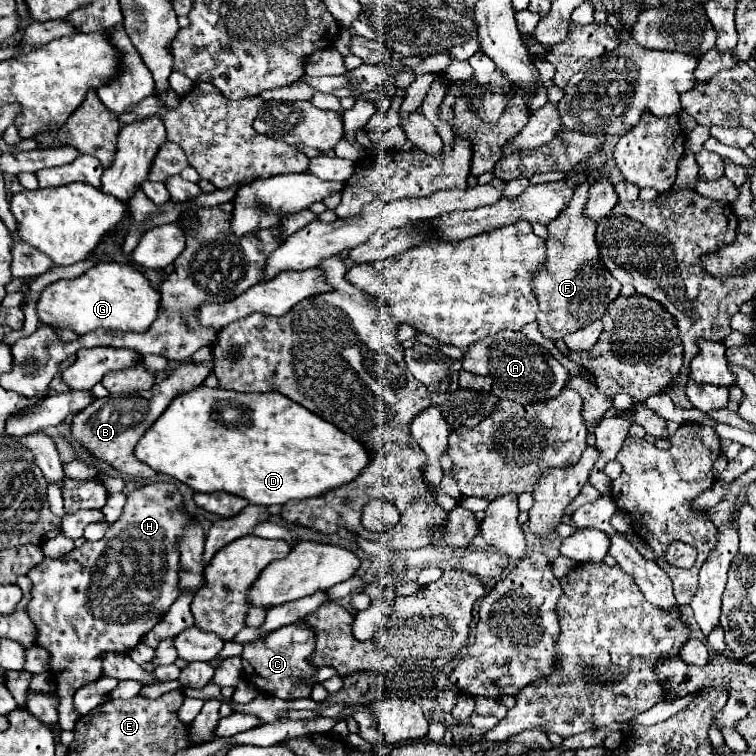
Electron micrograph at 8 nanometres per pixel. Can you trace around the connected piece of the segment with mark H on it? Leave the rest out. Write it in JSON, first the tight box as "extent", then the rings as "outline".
{"extent":[27,482,193,732],"outline":[[[155,482],[135,488],[127,494],[123,516],[107,530],[101,540],[85,540],[83,546],[73,548],[59,560],[45,558],[27,574],[33,582],[27,612],[37,626],[37,644],[51,654],[51,672],[57,680],[55,692],[61,696],[57,710],[63,730],[73,732],[79,718],[73,708],[73,694],[81,686],[101,676],[101,654],[125,654],[135,648],[179,598],[179,542],[187,524],[193,524],[193,518],[181,510],[181,504],[183,496],[171,482]]]}

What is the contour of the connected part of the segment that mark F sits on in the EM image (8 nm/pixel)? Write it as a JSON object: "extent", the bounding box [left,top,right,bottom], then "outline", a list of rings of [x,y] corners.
{"extent":[531,150,621,340],"outline":[[[601,150],[593,152],[587,160],[581,162],[581,166],[587,168],[585,172],[589,180],[579,184],[567,210],[563,210],[561,216],[557,216],[553,222],[547,224],[549,238],[545,240],[547,242],[545,270],[541,270],[535,276],[531,286],[539,300],[537,324],[543,336],[549,340],[561,340],[565,334],[575,332],[593,320],[599,320],[605,312],[605,306],[611,300],[615,300],[621,290],[621,284],[609,274],[609,270],[601,262],[601,256],[595,244],[595,224],[583,216],[587,190],[591,182],[595,182],[597,174],[601,172],[603,162],[605,162],[605,154]]]}

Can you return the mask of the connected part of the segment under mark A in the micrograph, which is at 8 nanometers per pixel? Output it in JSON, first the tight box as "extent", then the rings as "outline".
{"extent":[463,330,567,402],"outline":[[[503,330],[495,336],[489,336],[485,340],[479,340],[477,344],[471,344],[469,352],[463,358],[463,370],[473,374],[491,376],[493,392],[499,398],[507,400],[527,400],[527,402],[539,402],[547,398],[555,398],[567,380],[565,368],[555,360],[555,356],[539,346],[537,342],[529,340],[519,330]]]}

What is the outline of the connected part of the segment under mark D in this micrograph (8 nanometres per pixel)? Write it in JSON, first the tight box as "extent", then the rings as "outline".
{"extent":[135,386,369,506],"outline":[[[199,386],[191,392],[181,392],[175,396],[163,416],[159,416],[159,420],[137,442],[135,458],[151,466],[155,472],[173,476],[195,492],[221,490],[241,496],[249,504],[261,506],[321,496],[331,488],[351,482],[369,462],[369,454],[363,444],[343,434],[333,424],[321,420],[301,404],[287,400],[283,394],[243,394],[209,386]]]}

